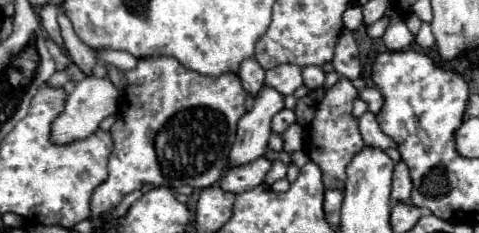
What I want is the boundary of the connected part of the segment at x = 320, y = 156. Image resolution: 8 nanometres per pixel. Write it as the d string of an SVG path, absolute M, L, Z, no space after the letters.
M340 77L340 81L326 89L324 97L316 103L314 119L308 127L306 137L306 153L310 161L314 161L322 171L322 183L326 189L344 189L346 183L346 167L352 161L356 151L362 151L366 145L358 131L358 119L352 115L352 103L358 97L358 89L350 79Z

